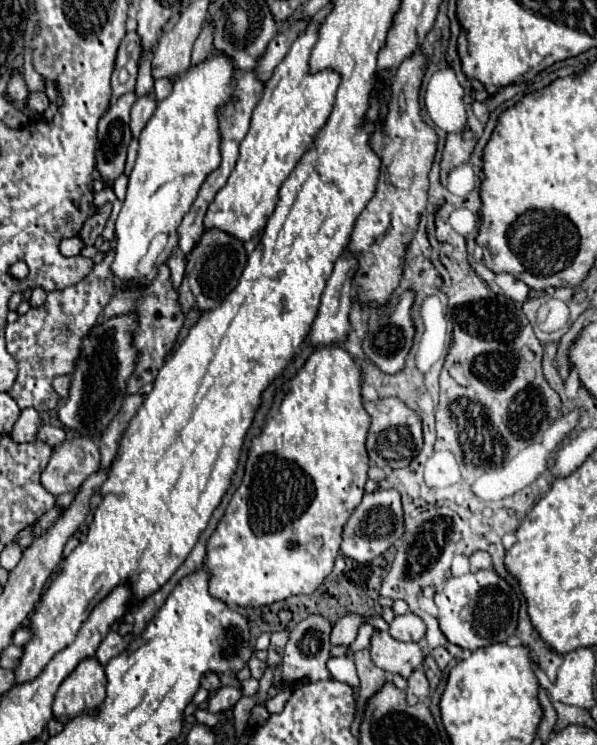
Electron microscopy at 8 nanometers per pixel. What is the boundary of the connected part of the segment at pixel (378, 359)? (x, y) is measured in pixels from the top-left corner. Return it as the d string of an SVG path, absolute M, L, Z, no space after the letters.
M413 289L403 291L395 309L393 309L393 313L381 315L379 317L379 329L375 333L369 329L363 343L361 343L365 359L369 359L385 375L395 375L405 367L405 359L411 351L413 337L415 337L415 327L413 327L413 321L411 321L411 307L415 303L415 297L417 297L417 293Z

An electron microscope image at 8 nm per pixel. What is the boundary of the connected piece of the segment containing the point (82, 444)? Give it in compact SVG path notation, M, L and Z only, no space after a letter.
M67 439L53 447L51 461L41 473L41 485L55 497L75 491L89 475L99 469L99 459L99 447L91 439Z

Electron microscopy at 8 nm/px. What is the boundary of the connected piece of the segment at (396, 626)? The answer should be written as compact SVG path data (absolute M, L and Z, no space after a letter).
M405 613L393 619L389 625L389 635L397 641L419 643L425 637L425 623L415 613Z

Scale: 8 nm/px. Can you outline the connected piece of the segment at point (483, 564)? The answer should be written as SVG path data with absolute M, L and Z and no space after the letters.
M475 551L471 557L471 571L479 571L479 569L489 569L491 567L491 555L487 551Z

